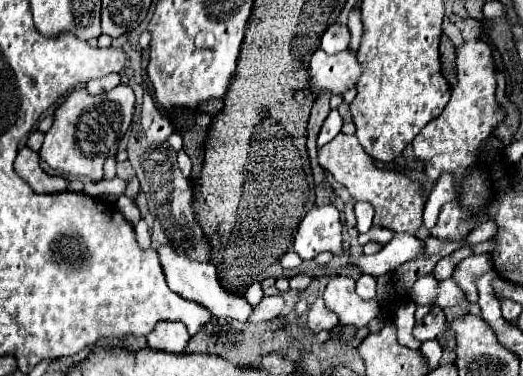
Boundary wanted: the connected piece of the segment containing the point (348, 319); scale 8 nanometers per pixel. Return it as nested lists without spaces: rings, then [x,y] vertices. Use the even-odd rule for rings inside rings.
[[[333,276],[323,292],[325,306],[339,316],[341,324],[351,324],[355,328],[367,326],[379,314],[377,300],[361,300],[355,294],[355,280],[349,276]]]

